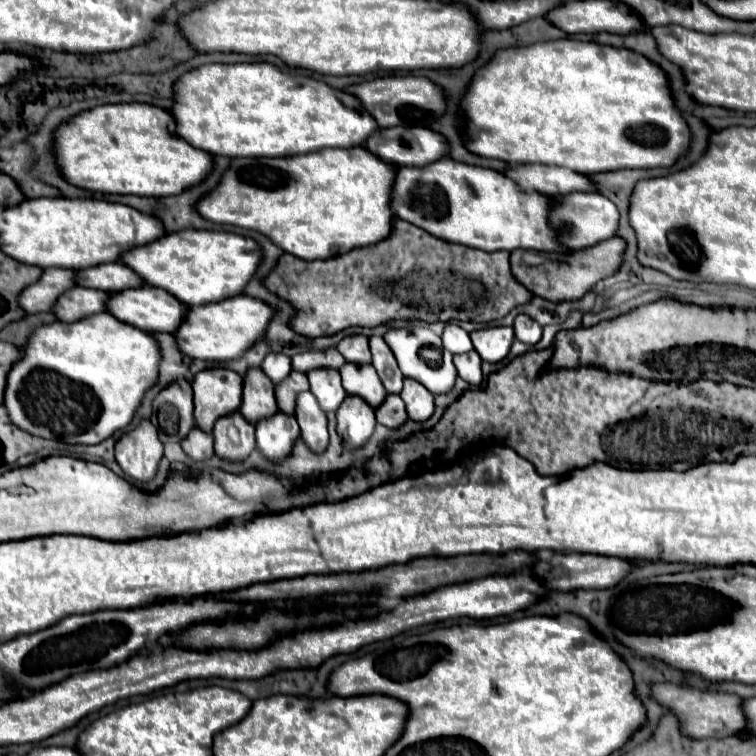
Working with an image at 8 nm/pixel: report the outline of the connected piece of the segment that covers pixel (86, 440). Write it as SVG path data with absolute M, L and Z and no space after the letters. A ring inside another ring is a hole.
M93 314L73 324L41 324L29 334L21 358L7 374L3 406L15 426L39 438L51 438L65 444L99 444L113 432L125 428L141 404L143 394L157 382L159 346L143 330L119 322L111 314Z

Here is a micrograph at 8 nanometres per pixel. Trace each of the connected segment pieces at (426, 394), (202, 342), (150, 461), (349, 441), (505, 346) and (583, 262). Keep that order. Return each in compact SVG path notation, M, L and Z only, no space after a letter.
M405 378L405 386L401 398L407 406L407 414L411 420L427 420L433 414L433 394L413 378Z
M235 296L227 298L227 302L215 302L215 306L191 306L191 314L187 314L187 322L179 326L175 340L179 342L179 350L189 358L225 362L231 358L239 358L249 346L253 346L267 330L273 310L251 296Z
M141 420L141 424L123 434L115 444L115 460L135 480L149 482L155 472L157 464L163 456L163 442L157 438L157 430L149 420Z
M347 396L339 406L337 432L347 448L363 446L375 430L375 410L359 396Z
M485 328L471 332L471 342L481 360L485 362L501 362L511 348L511 342L515 340L513 328Z
M613 236L605 242L599 242L591 248L573 254L543 254L535 250L513 250L509 260L511 260L511 272L515 274L515 280L527 286L527 290L531 290L535 296L547 300L579 300L599 280L617 272L617 268L621 266L623 250L625 250L625 240Z

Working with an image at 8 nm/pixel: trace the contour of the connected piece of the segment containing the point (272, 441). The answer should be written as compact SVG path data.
M275 414L275 418L267 418L267 422L259 422L257 426L257 448L269 460L283 460L291 454L295 440L299 438L299 424L291 414Z

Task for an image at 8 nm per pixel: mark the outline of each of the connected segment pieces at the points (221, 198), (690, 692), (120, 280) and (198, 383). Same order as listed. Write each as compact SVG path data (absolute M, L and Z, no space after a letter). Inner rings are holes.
M363 146L319 150L315 154L299 154L291 158L235 158L223 172L219 184L195 204L195 210L209 222L261 232L277 248L297 258L325 260L387 238L393 222L389 202L395 172L397 166L385 164Z
M653 684L651 698L665 706L673 716L679 720L679 730L687 738L727 738L745 728L745 716L741 710L741 698L725 692L711 692L711 690L695 690L695 688L681 688L677 684Z
M119 262L107 264L107 266L89 266L87 270L75 272L75 284L87 286L93 290L127 290L143 286L141 278L137 274L131 274L127 266L119 266Z
M209 368L195 376L195 422L211 432L217 418L235 412L241 406L243 378L229 368Z

